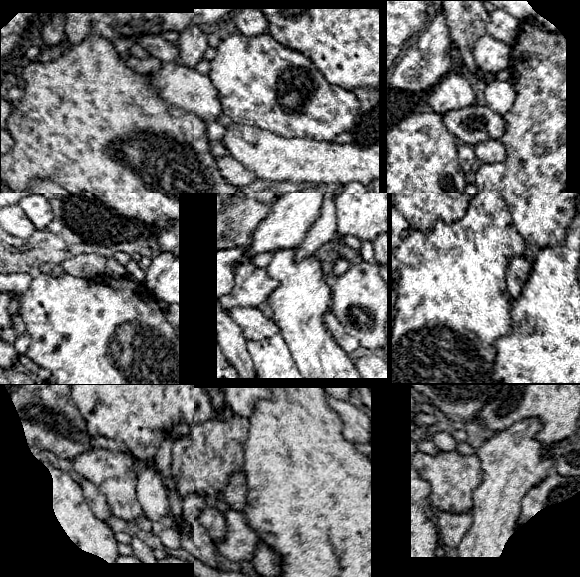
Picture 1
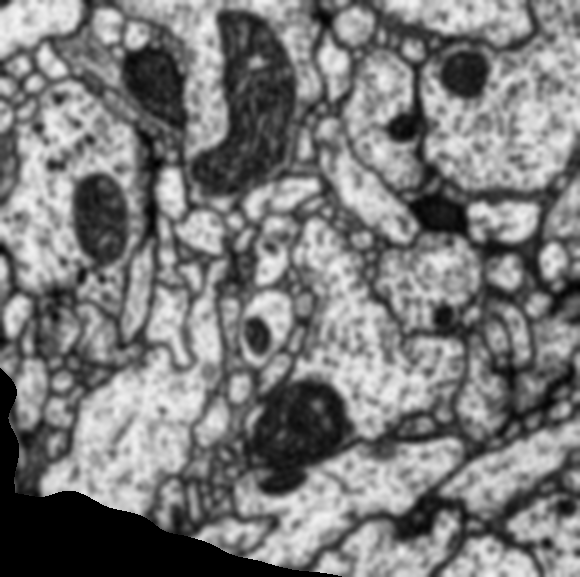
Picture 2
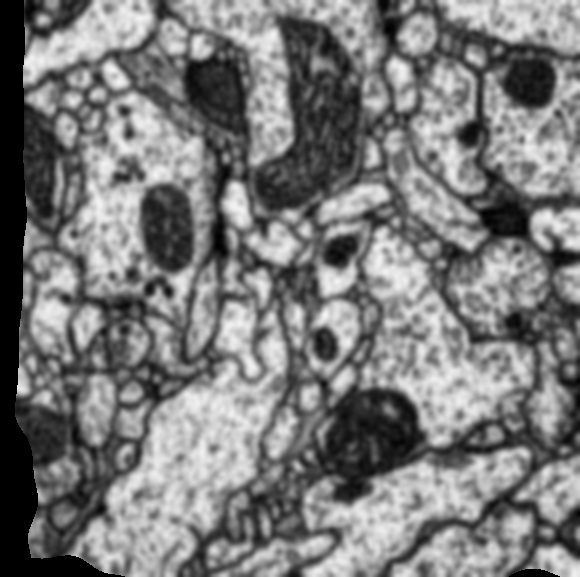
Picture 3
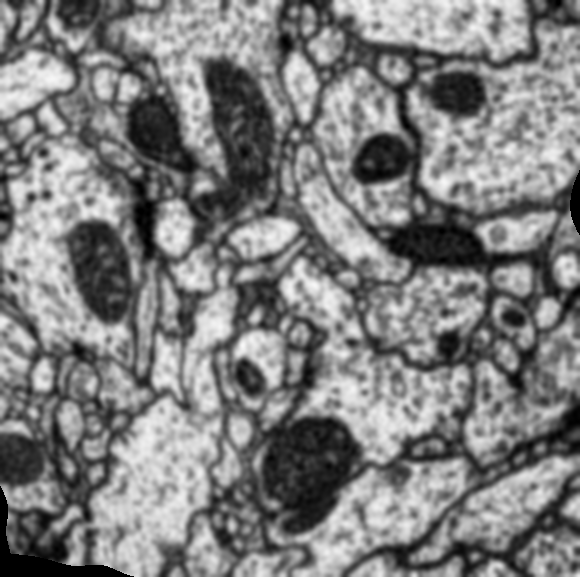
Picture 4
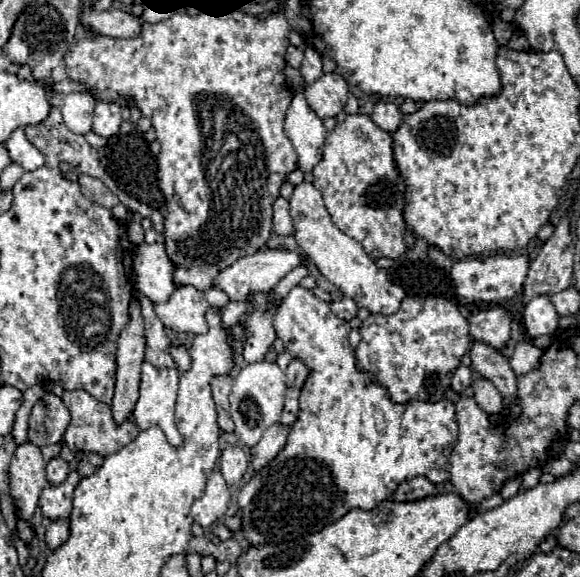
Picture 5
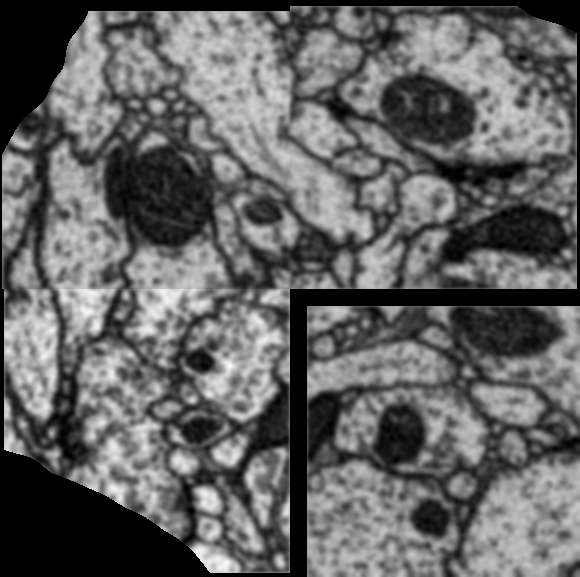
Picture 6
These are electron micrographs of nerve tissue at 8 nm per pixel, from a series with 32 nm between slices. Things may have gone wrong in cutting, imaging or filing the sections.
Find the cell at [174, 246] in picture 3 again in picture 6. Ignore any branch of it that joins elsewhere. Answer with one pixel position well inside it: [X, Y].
[442, 84]

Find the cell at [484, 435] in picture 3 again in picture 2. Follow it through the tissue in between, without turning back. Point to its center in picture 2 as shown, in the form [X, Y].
[420, 427]

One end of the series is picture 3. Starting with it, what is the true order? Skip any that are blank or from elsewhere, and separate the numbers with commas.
3, 2, 5, 4, 1, 6

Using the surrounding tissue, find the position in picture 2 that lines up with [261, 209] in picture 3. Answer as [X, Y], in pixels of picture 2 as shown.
[194, 198]

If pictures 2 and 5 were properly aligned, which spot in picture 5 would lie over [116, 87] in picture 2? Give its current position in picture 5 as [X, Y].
[91, 172]

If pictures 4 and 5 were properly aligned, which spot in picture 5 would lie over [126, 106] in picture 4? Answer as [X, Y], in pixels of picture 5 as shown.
[104, 139]

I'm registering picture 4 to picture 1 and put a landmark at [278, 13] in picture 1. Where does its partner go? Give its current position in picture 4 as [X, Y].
[433, 88]

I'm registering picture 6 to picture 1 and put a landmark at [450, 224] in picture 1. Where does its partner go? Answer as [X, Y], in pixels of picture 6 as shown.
[202, 320]

